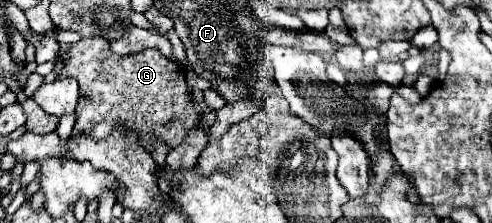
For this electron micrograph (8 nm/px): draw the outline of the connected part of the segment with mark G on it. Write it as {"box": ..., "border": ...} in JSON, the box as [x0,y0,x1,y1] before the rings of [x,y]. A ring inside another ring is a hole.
{"box":[57,36,201,153],"border":[[[97,36],[81,39],[79,43],[73,45],[61,43],[57,57],[61,57],[63,63],[61,71],[57,73],[57,79],[75,77],[79,83],[79,103],[75,109],[77,121],[73,127],[75,137],[93,137],[95,141],[103,141],[103,137],[107,139],[115,127],[123,125],[125,131],[139,133],[139,145],[145,147],[149,153],[153,153],[153,139],[159,139],[169,149],[175,149],[185,139],[185,135],[199,125],[201,117],[195,111],[187,93],[185,69],[181,69],[177,63],[167,59],[157,47],[145,49],[137,55],[119,57],[111,51],[109,41],[103,41],[103,37]]]}

